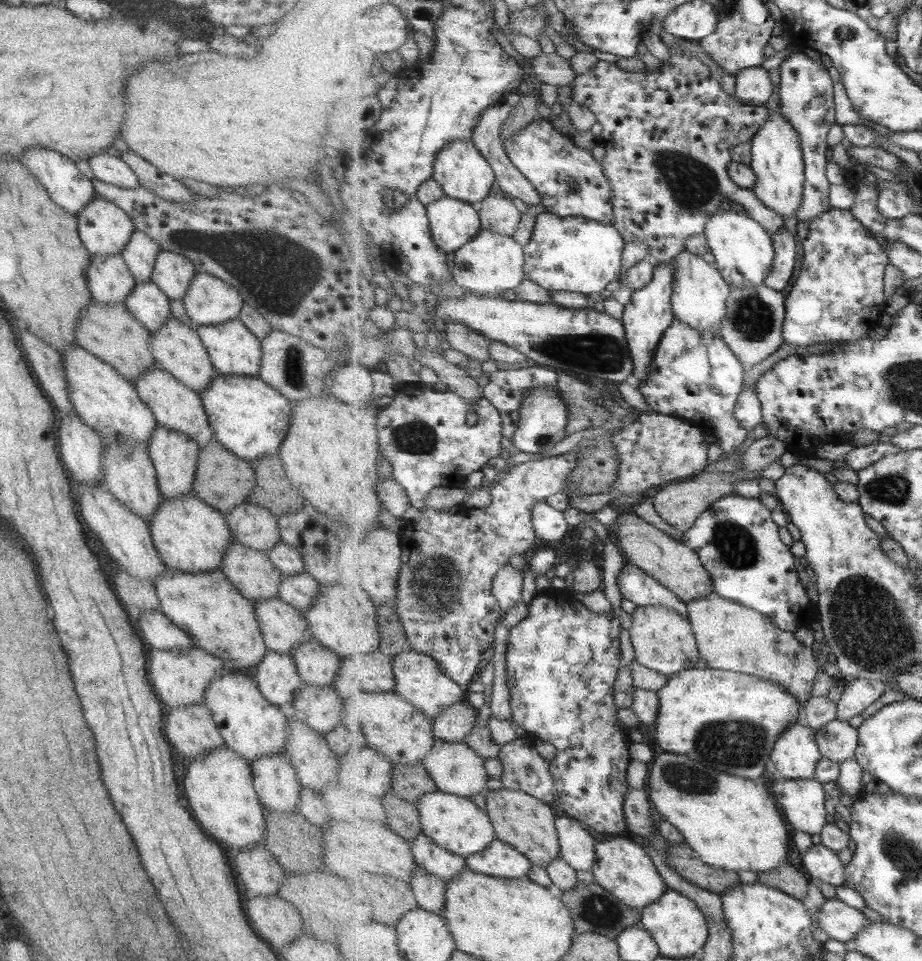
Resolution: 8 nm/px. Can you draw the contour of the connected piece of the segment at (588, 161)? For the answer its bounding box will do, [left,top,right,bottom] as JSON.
[504,119,614,224]

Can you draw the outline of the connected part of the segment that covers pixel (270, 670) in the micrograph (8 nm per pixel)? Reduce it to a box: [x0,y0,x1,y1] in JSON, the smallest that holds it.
[255,651,306,706]

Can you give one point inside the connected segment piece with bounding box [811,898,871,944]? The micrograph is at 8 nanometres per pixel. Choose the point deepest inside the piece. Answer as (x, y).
(842, 922)

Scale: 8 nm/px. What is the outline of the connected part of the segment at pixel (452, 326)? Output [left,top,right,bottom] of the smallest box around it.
[445,321,491,362]

